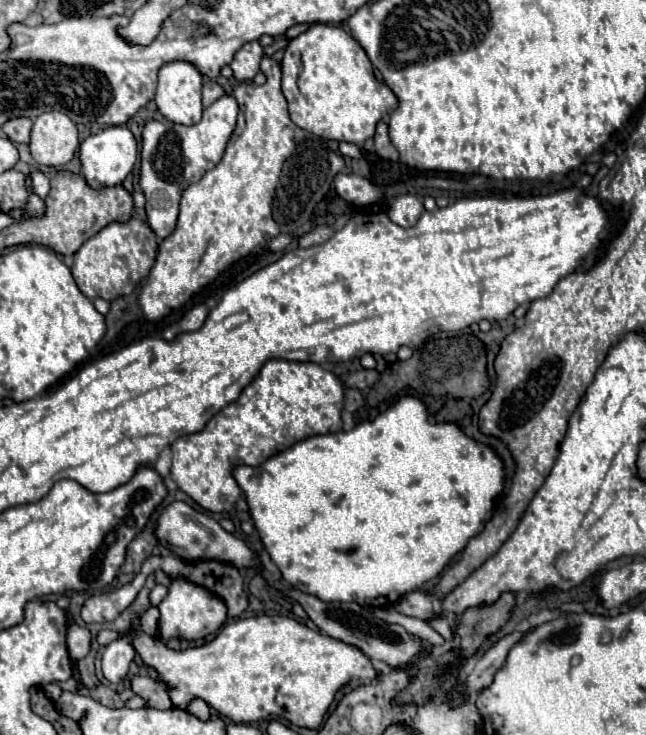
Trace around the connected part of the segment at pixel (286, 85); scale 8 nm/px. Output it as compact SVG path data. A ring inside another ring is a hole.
M313 23L307 31L297 35L289 41L285 55L281 59L281 71L283 81L281 89L289 103L289 117L295 125L299 125L305 131L311 131L323 139L335 139L335 141L347 141L355 145L363 145L365 139L373 137L377 121L391 113L397 107L397 97L393 91L375 79L373 65L363 51L363 47L353 39L353 35L333 23Z

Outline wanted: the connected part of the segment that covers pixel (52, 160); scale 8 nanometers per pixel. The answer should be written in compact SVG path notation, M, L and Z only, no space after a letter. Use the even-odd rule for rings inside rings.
M41 113L33 121L29 151L39 165L61 167L67 165L79 147L75 123L59 113Z

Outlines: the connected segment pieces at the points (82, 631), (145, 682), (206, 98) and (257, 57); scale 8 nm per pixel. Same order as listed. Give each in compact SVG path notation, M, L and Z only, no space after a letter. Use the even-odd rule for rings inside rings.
M69 625L69 633L67 633L67 647L69 647L69 655L71 659L83 659L89 653L89 641L91 641L91 633L85 627L79 625Z
M137 675L131 681L133 693L145 699L145 707L147 709L171 709L173 703L165 691L165 687L161 683L157 683L155 679L147 677L147 675Z
M209 80L202 87L202 104L208 107L225 93L224 89L214 80Z
M251 41L245 43L233 57L231 61L231 69L237 81L251 81L257 71L259 71L259 63L263 57L263 49L259 45L259 41Z

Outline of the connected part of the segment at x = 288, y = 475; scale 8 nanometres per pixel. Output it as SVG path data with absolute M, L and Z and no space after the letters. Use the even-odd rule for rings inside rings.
M401 397L399 403L395 403L385 413L377 415L373 421L353 427L347 433L339 431L331 435L313 435L309 439L303 439L301 443L295 443L287 451L273 455L259 467L239 465L233 469L233 477L235 481L239 479L239 487L247 499L251 519L255 521L255 529L271 561L279 567L283 579L289 585L321 601L355 601L359 605L371 605L371 607L389 607L405 593L419 589L427 581L433 581L443 571L443 567L451 561L451 557L459 553L465 547L465 543L473 535L477 535L485 527L485 523L491 519L495 501L501 495L503 481L505 481L503 463L493 453L493 449L489 449L487 445L475 443L473 439L463 435L463 431L453 423L431 425L427 421L427 409L417 397Z

